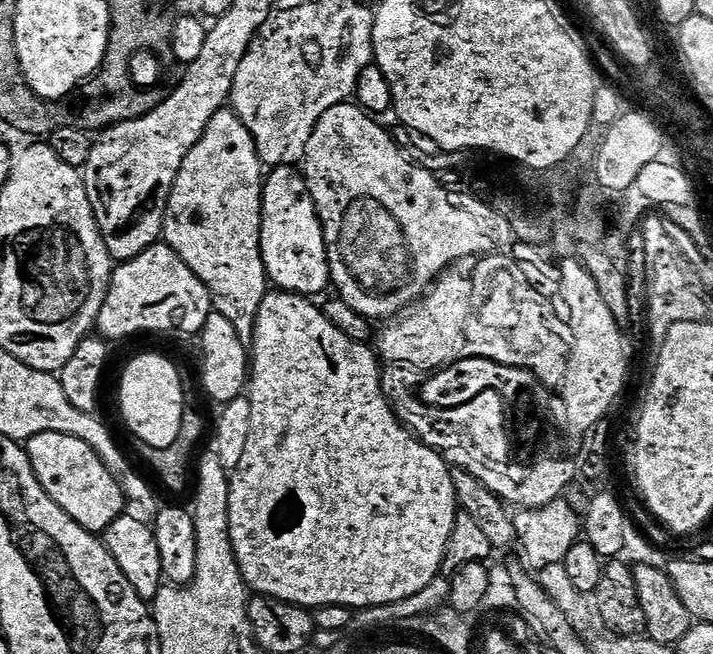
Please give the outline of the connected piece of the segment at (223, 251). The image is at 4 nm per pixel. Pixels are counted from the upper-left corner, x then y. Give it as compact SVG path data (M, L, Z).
M235 111L216 112L214 118L210 118L200 141L192 147L190 154L186 154L182 170L178 170L178 178L172 187L164 215L162 237L163 243L174 249L178 258L182 258L186 266L198 274L210 294L214 311L229 320L230 326L234 326L234 330L238 330L246 342L252 339L258 310L270 291L270 281L264 269L264 255L260 249L265 182L260 171L260 156L256 153L256 143L250 130L246 130Z

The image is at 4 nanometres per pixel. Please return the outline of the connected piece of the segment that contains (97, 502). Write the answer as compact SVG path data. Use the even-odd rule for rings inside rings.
M38 434L26 442L26 451L32 459L32 469L38 482L88 532L103 534L118 517L125 515L126 497L120 489L120 482L106 470L102 458L82 442L82 438L74 438L70 434Z

